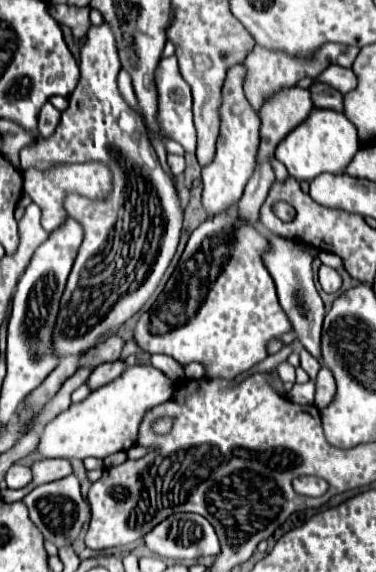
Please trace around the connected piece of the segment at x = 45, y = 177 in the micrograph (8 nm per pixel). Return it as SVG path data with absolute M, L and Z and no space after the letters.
M101 163L59 165L51 173L49 171L41 173L41 171L29 169L27 173L23 173L23 189L33 199L33 203L37 203L41 207L41 211L43 211L43 217L41 217L43 229L53 233L69 217L67 211L63 209L63 201L67 199L67 195L77 193L77 195L83 195L83 197L87 197L91 201L105 201L105 197L111 195L113 177L111 177L111 169L107 169L107 165L101 165Z

